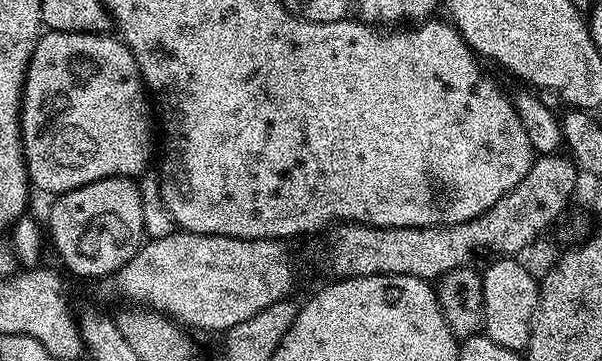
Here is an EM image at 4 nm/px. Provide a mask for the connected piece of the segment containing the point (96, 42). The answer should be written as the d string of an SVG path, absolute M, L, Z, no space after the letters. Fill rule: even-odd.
M51 31L41 36L28 64L24 80L24 98L20 100L20 143L24 146L24 165L28 168L28 180L35 188L37 185L44 193L59 195L66 191L74 191L86 183L94 183L103 177L139 178L140 174L151 166L148 164L152 161L152 129L154 133L154 117L150 112L150 101L146 96L146 86L138 71L138 63L119 36L103 33L53 33Z

